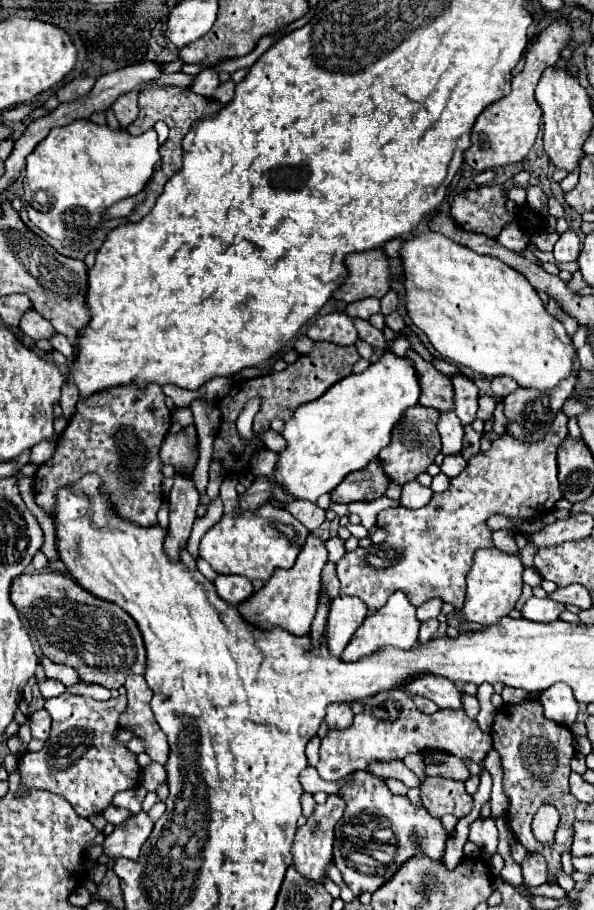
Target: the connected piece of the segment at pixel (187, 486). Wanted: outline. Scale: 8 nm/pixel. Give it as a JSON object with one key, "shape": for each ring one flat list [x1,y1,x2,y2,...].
{"shape":[[175,473,175,485,169,493,169,529,167,529,167,539,165,539,165,553,171,561,181,561,181,551,187,547,191,525,197,519,197,505,199,505,199,493,193,481,185,481,185,477,177,477]]}

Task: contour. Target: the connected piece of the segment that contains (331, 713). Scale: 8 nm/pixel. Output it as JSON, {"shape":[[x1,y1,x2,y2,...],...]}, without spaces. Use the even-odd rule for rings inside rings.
{"shape":[[343,701,343,703,333,703,327,707,327,717,325,717,327,725,331,729,345,729,353,723,353,711,351,711,351,703]]}

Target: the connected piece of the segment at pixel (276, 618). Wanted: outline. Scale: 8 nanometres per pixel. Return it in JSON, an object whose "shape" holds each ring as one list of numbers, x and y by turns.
{"shape":[[309,535,309,541,303,545,297,563,293,569,275,569,273,577,265,583,261,591,255,591,235,609,239,615,257,629,273,629,281,627,295,637,307,637,311,633,311,623,317,613,317,597,321,589,321,569,327,563,327,549,323,541,315,535]]}

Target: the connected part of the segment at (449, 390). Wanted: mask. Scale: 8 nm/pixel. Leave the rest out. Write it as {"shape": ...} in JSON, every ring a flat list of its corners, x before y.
{"shape":[[409,349,407,357,417,363,417,373,421,377,421,405,433,407,439,411,453,411,453,385,451,377,439,373,427,359,423,359,417,351]]}

